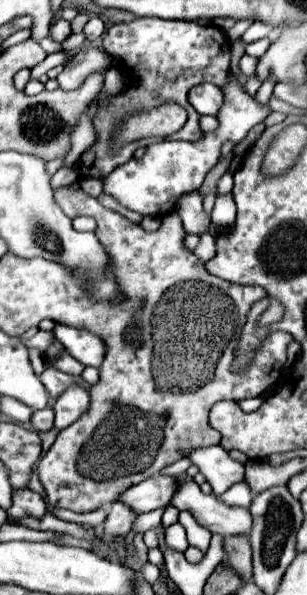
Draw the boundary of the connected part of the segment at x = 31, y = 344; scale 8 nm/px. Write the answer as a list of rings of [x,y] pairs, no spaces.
[[[39,330],[33,338],[29,340],[21,340],[27,348],[37,348],[41,352],[45,352],[53,341],[54,333],[52,331]]]

